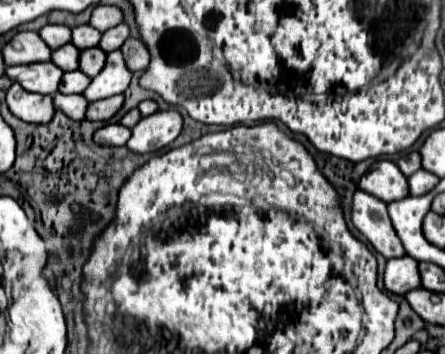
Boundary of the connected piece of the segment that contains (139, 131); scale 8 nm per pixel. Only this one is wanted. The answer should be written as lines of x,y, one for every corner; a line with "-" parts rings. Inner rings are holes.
175,109
157,111
157,113
153,113
153,115
149,115
149,117
143,117
143,119
131,129
133,135
131,135
127,147
129,147
131,151
135,151
135,153
155,153
155,151
167,147
169,143
173,143
173,141
179,137
181,127
183,127
183,117
179,115
179,111
175,111

